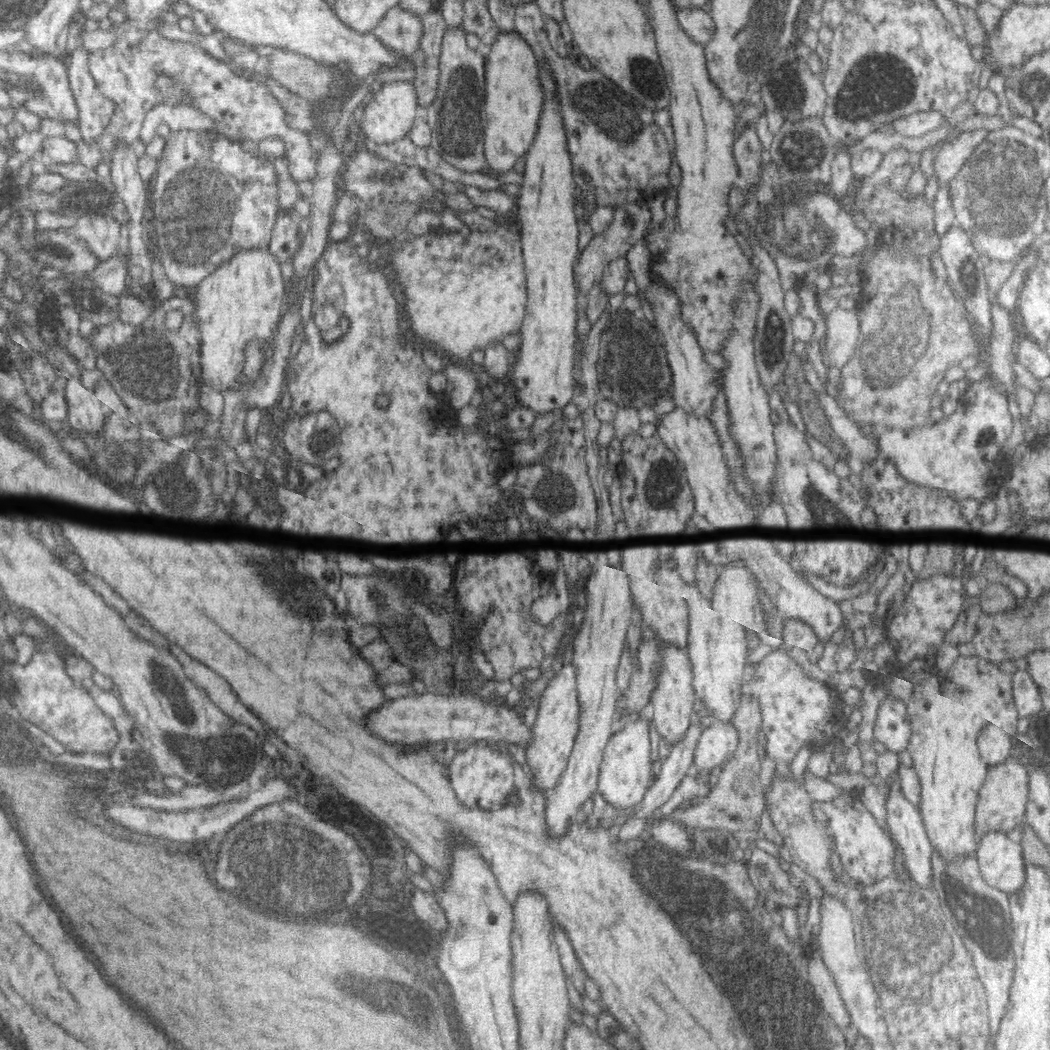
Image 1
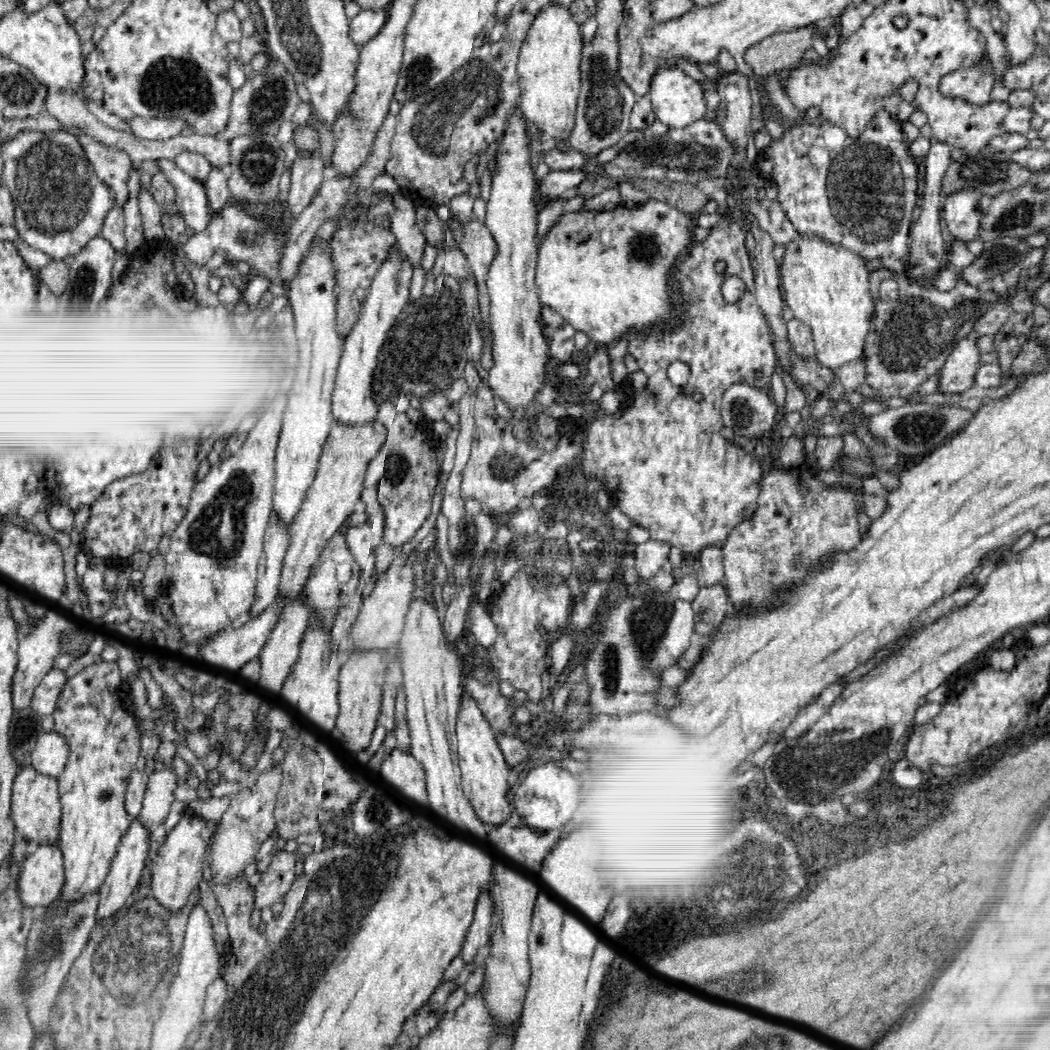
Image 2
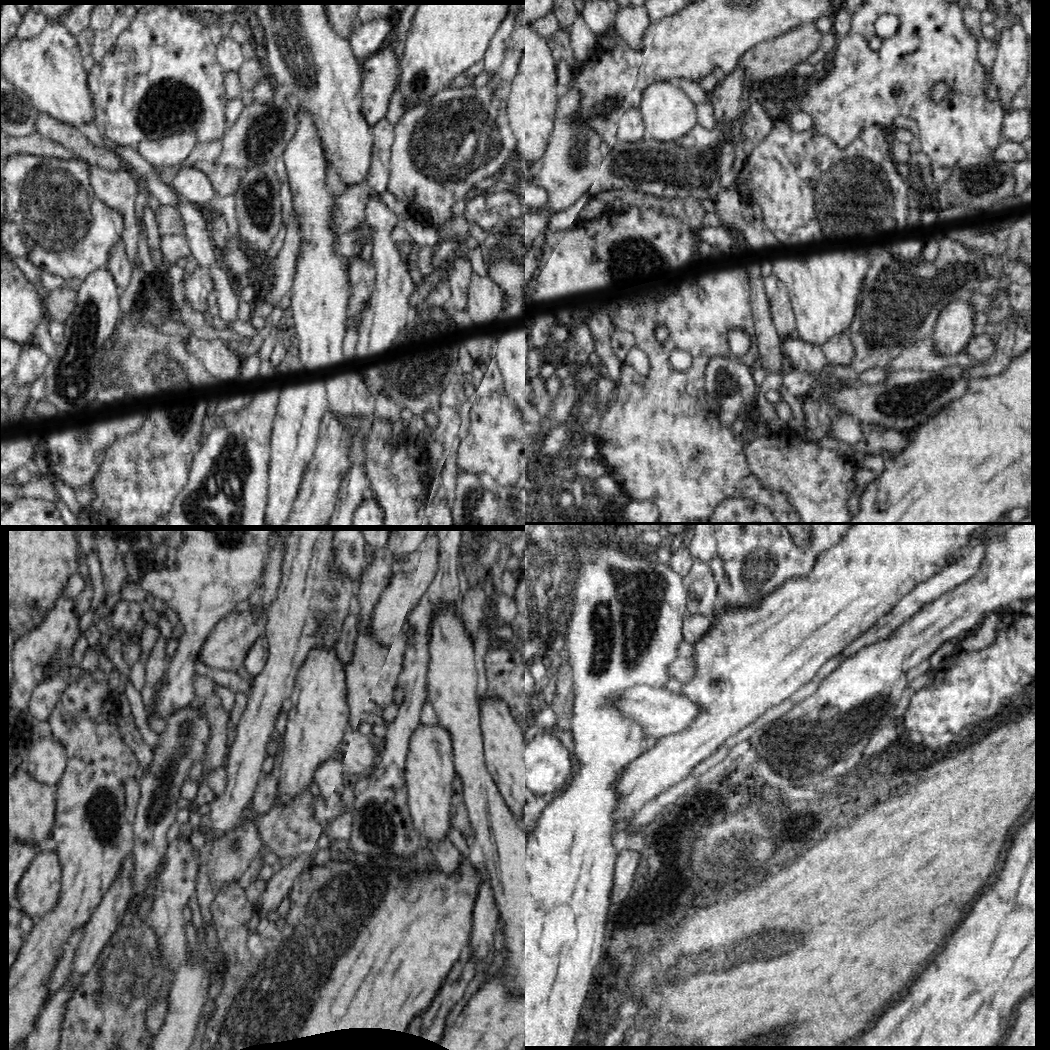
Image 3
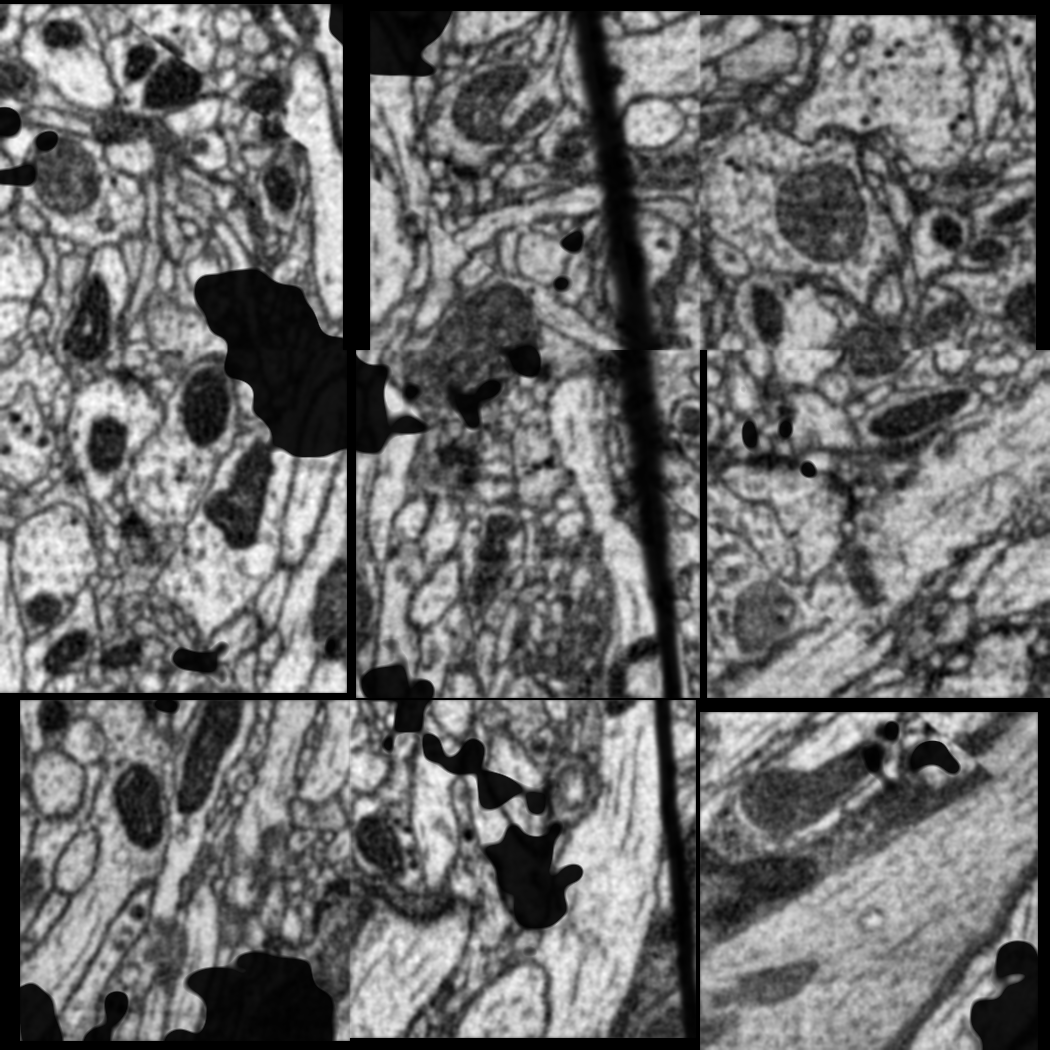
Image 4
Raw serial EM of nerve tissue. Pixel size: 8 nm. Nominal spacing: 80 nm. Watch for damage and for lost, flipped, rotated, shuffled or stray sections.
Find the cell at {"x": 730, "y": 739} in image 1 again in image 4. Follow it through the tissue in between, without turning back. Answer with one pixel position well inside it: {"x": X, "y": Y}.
{"x": 363, "y": 772}

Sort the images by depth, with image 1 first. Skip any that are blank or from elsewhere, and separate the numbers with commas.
1, 2, 3, 4

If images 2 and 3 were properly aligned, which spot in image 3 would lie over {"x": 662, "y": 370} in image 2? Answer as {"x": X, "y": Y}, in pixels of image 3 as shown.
{"x": 645, "y": 330}

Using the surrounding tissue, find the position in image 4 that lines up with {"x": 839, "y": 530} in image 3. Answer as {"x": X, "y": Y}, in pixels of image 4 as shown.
{"x": 822, "y": 553}

